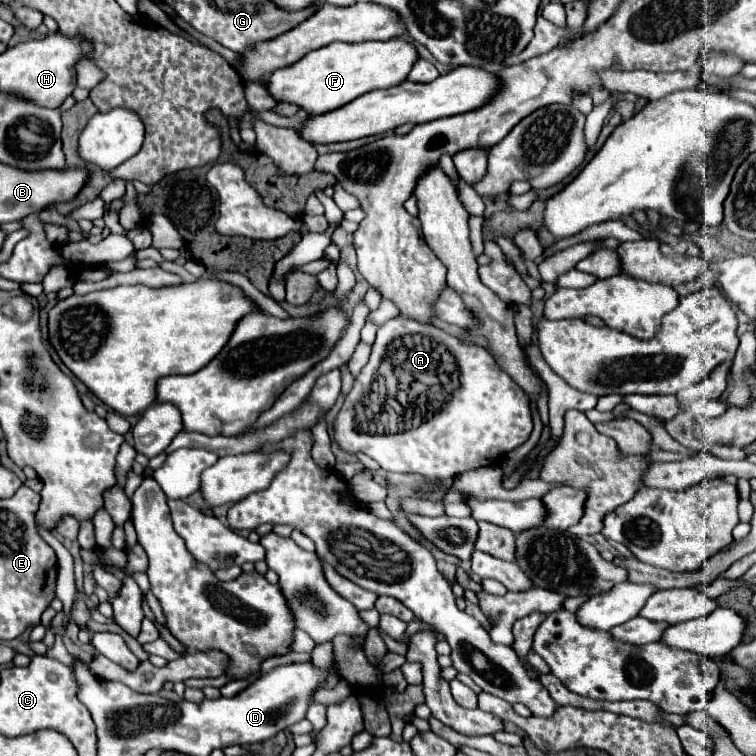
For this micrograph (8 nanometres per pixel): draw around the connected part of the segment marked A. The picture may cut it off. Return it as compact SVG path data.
M398 317L398 319L390 319L384 325L380 325L378 335L376 335L376 343L374 343L374 349L372 349L372 355L370 355L370 361L360 371L360 375L354 379L354 387L346 395L346 401L344 401L342 409L338 411L338 415L334 419L332 441L344 453L356 455L360 451L360 453L368 455L384 471L420 473L420 475L430 477L430 479L448 479L448 477L460 475L464 471L472 471L472 469L478 469L478 467L486 467L486 465L498 463L508 451L512 451L512 449L520 447L524 441L528 441L530 433L532 433L532 413L530 413L526 391L522 391L522 387L518 383L514 383L512 377L500 369L496 359L486 349L482 349L478 345L464 345L460 339L448 335L446 331L442 331L442 329L438 329L434 325L424 325L424 323L418 323L414 319Z

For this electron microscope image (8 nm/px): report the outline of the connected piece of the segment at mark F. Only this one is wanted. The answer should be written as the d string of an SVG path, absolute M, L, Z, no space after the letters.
M398 37L388 41L330 43L308 53L298 63L274 71L266 83L266 89L276 101L284 99L300 105L310 115L322 115L354 101L368 91L400 85L402 81L406 81L412 65L418 59L420 55L414 43Z

